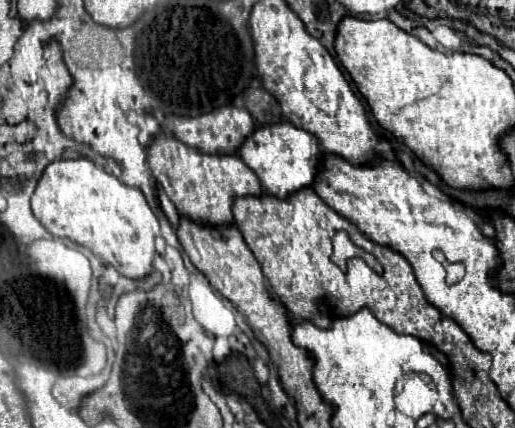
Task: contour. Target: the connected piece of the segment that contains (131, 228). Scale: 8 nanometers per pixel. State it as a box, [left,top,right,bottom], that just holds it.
[31,158,159,280]

